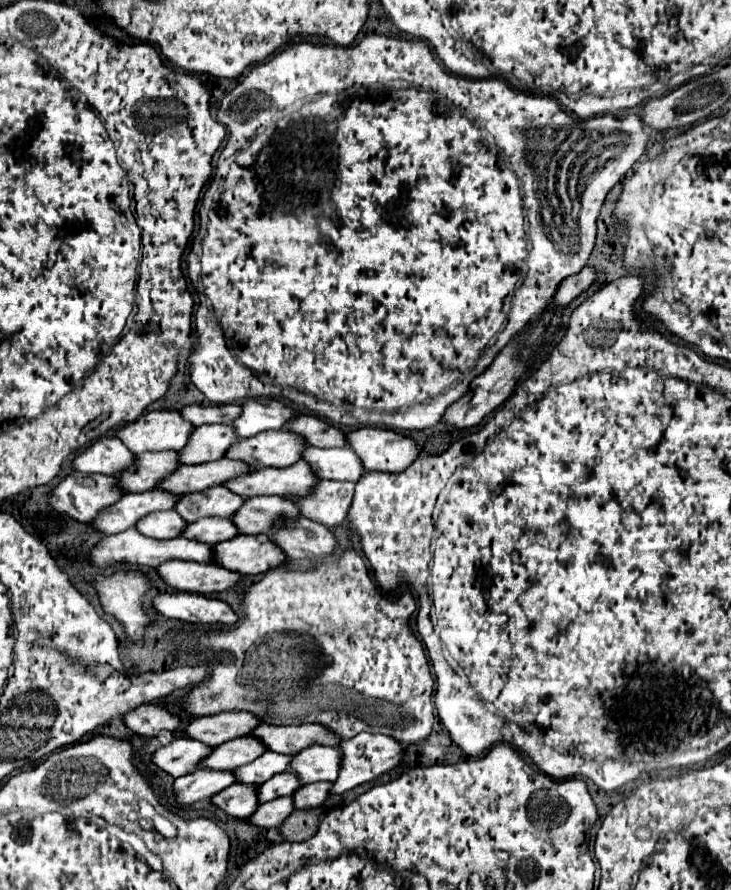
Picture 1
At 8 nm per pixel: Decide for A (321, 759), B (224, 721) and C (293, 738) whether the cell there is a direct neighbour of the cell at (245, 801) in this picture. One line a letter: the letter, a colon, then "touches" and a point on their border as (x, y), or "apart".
A: apart
B: apart
C: apart

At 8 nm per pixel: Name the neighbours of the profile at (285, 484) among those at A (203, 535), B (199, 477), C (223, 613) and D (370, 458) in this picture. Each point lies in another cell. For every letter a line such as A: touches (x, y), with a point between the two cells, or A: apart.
A: apart
B: touches (235, 476)
C: apart
D: apart

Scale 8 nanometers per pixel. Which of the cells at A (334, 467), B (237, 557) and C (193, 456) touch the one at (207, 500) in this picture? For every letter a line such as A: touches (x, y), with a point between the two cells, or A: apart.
A: apart
B: apart
C: apart

